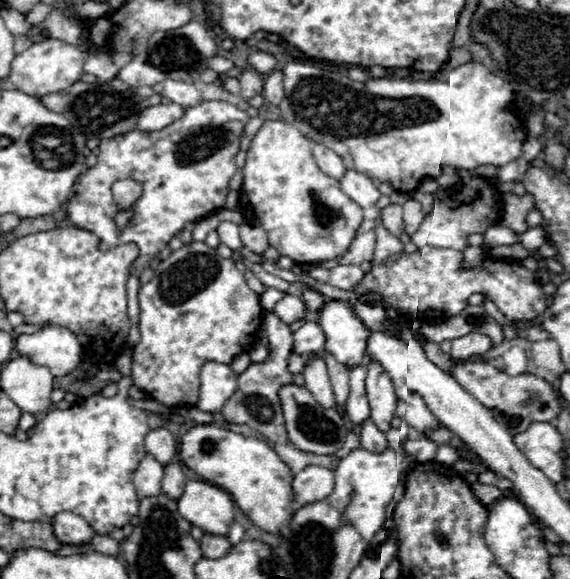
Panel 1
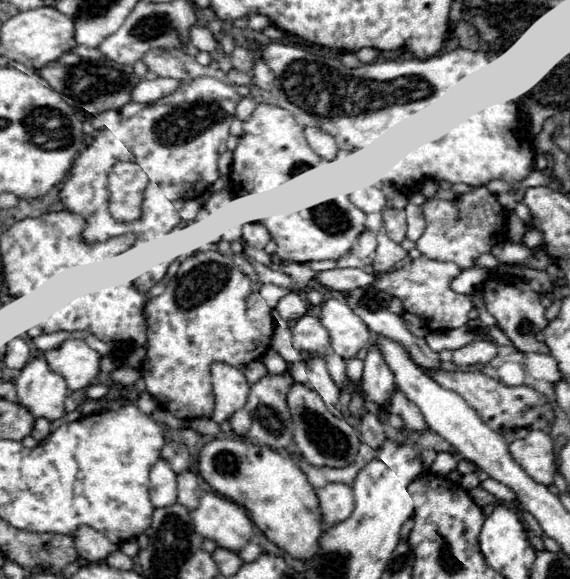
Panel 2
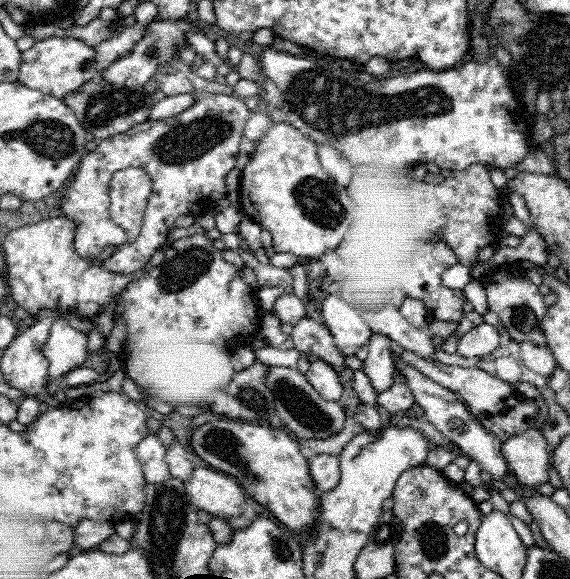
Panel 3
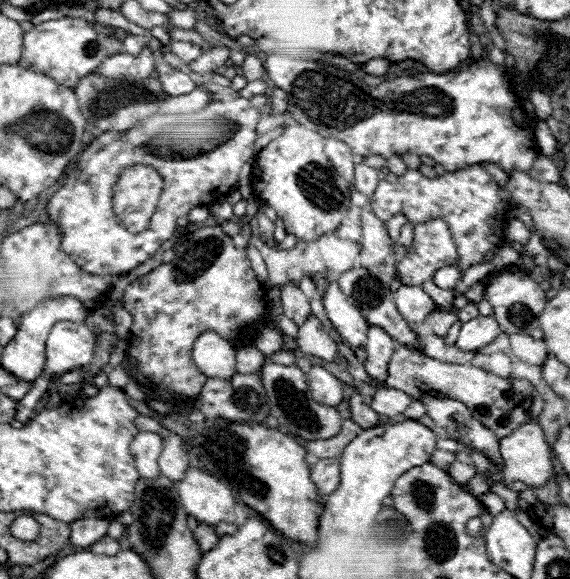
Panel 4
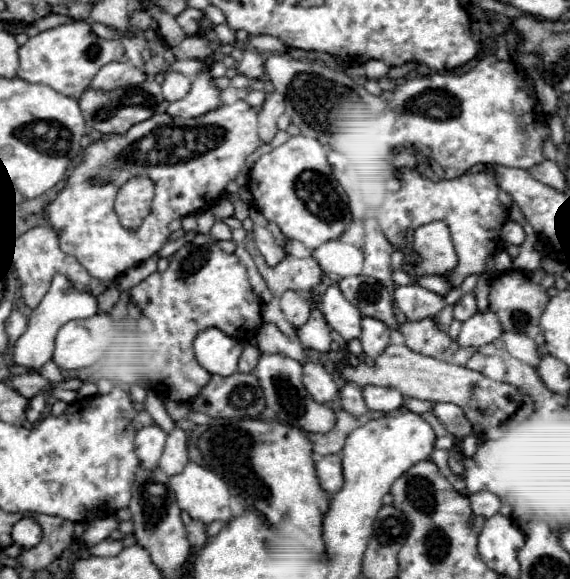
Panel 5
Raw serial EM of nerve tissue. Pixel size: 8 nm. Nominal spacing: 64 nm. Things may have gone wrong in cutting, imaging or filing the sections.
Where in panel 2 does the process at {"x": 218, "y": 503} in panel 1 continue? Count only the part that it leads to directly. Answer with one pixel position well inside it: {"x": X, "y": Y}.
{"x": 219, "y": 520}

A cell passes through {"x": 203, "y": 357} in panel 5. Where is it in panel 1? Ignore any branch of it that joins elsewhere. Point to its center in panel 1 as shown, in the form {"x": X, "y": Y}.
{"x": 218, "y": 382}

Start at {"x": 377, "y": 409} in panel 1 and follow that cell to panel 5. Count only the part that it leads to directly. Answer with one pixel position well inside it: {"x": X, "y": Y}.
{"x": 376, "y": 336}

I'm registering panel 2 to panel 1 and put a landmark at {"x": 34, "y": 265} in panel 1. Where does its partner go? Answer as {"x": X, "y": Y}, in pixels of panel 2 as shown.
{"x": 33, "y": 251}

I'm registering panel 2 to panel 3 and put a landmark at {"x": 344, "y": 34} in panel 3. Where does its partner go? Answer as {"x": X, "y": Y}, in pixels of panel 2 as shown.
{"x": 334, "y": 25}

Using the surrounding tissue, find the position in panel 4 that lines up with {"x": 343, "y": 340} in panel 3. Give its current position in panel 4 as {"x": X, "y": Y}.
{"x": 344, "y": 342}

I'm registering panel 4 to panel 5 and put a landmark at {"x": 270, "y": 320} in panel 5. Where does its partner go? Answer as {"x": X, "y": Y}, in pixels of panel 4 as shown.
{"x": 272, "y": 318}

